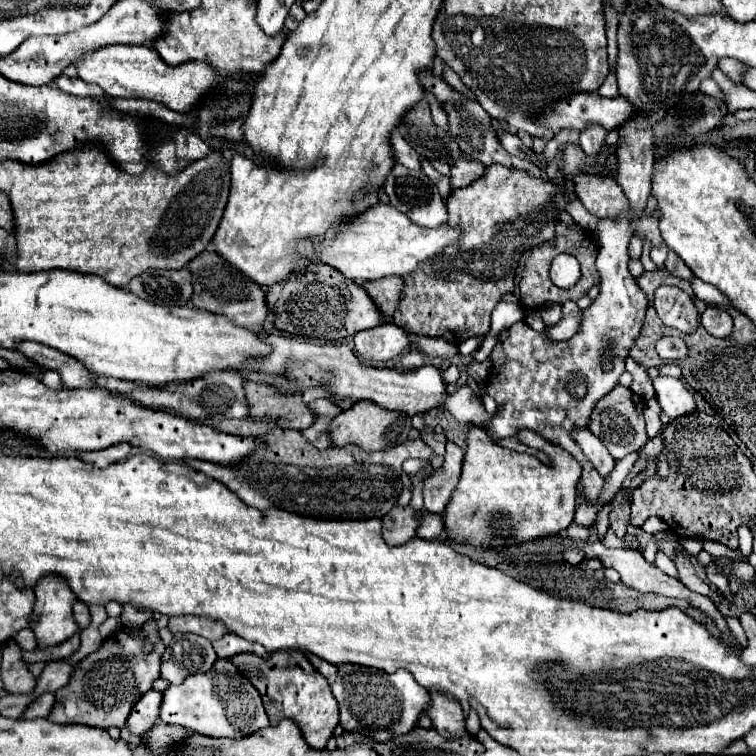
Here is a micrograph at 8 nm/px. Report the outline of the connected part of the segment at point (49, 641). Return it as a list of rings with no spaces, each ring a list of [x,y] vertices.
[[[53,577],[37,583],[35,607],[29,621],[29,627],[37,639],[37,647],[59,645],[81,631],[71,611],[71,603],[75,601],[77,597],[73,591],[69,591],[69,585],[63,579]]]

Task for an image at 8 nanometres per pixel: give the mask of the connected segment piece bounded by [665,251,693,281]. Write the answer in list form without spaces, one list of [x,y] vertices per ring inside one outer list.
[[[669,251],[667,259],[665,259],[665,269],[667,269],[673,277],[681,277],[681,279],[687,279],[687,281],[691,281],[691,279],[693,279],[691,269],[689,269],[689,267],[681,261],[681,257],[679,257],[679,255],[675,255],[673,251]]]

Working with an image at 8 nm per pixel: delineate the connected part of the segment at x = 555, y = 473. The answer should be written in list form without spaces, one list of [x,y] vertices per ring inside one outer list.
[[[471,427],[467,431],[463,475],[443,513],[447,539],[499,551],[501,547],[559,535],[569,527],[575,515],[581,465],[571,453],[541,439],[539,435],[533,435],[533,431],[519,431],[517,437],[521,437],[521,443],[527,447],[541,447],[541,451],[549,451],[549,455],[553,455],[553,467],[545,467],[533,455],[509,451],[497,445],[483,429]]]

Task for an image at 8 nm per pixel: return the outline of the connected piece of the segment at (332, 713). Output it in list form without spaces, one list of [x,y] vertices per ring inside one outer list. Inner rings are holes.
[[[277,651],[267,659],[255,653],[239,653],[229,661],[241,673],[245,673],[251,685],[259,691],[271,725],[277,725],[281,719],[291,719],[297,723],[303,739],[311,747],[325,749],[329,737],[333,735],[333,729],[339,723],[339,707],[327,679],[319,671],[315,671],[315,667],[301,651]]]

